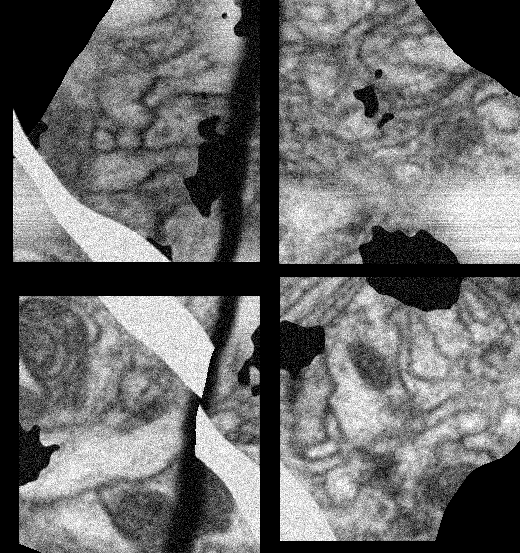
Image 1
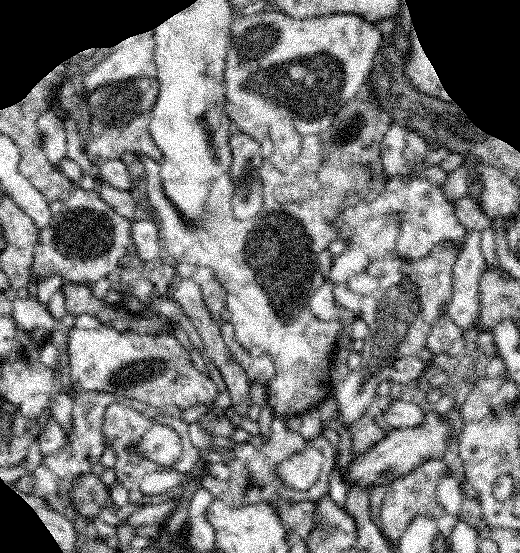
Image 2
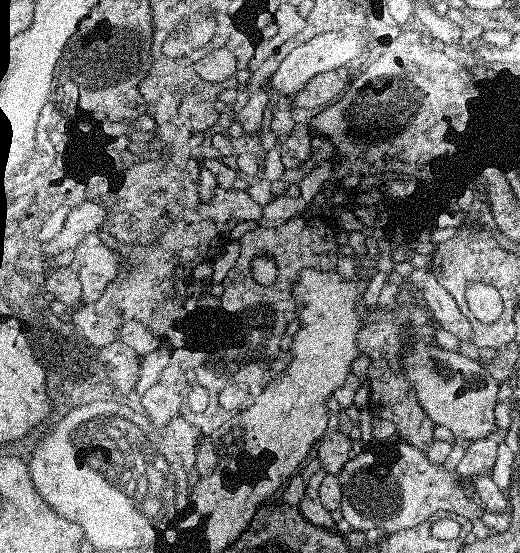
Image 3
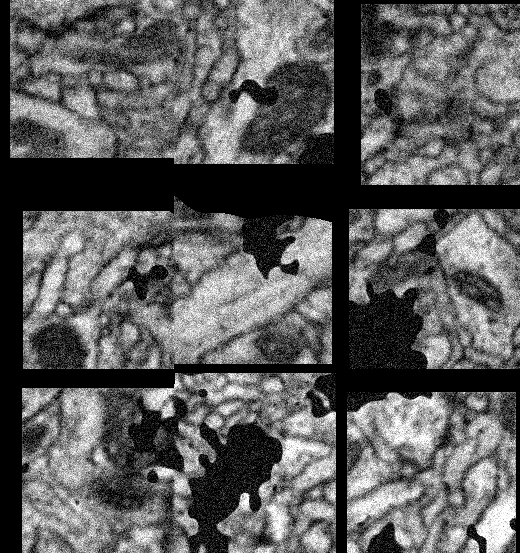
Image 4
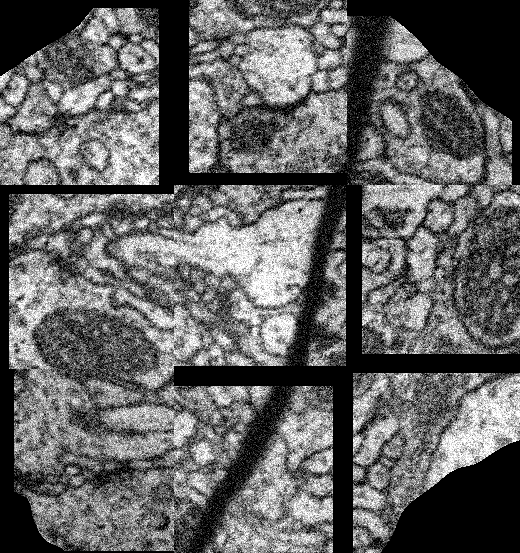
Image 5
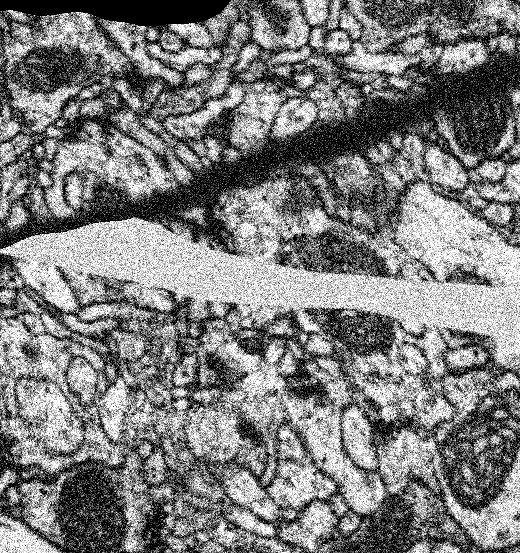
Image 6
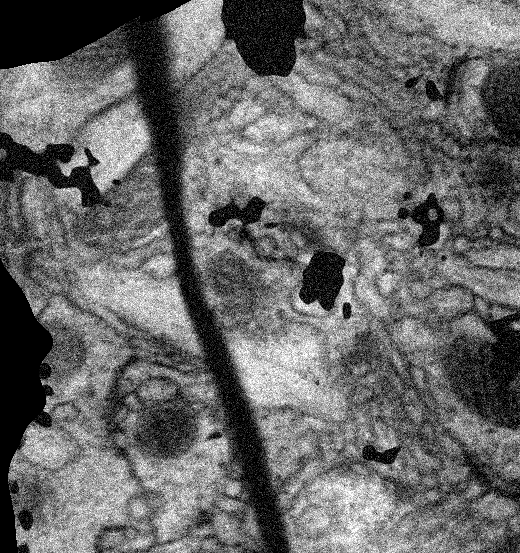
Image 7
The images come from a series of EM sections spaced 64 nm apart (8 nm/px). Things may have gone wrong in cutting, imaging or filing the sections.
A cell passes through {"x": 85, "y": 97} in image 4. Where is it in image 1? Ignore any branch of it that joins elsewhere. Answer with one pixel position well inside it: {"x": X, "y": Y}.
{"x": 321, "y": 75}

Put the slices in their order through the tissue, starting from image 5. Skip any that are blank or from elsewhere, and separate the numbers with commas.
5, 7, 3, 6, 1, 2, 4

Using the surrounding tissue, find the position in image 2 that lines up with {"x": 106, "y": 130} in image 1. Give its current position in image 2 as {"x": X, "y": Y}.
{"x": 444, "y": 159}

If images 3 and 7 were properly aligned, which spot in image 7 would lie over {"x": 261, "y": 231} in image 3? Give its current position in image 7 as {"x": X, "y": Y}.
{"x": 349, "y": 288}

